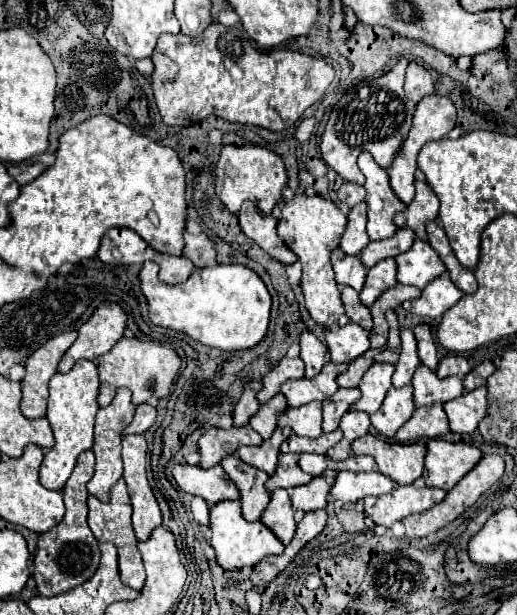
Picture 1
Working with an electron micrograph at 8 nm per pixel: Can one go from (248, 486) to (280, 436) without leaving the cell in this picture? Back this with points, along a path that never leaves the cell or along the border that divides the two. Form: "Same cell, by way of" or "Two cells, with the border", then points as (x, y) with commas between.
Two cells, with the border (237, 453), (245, 464), (254, 466), (270, 476)

